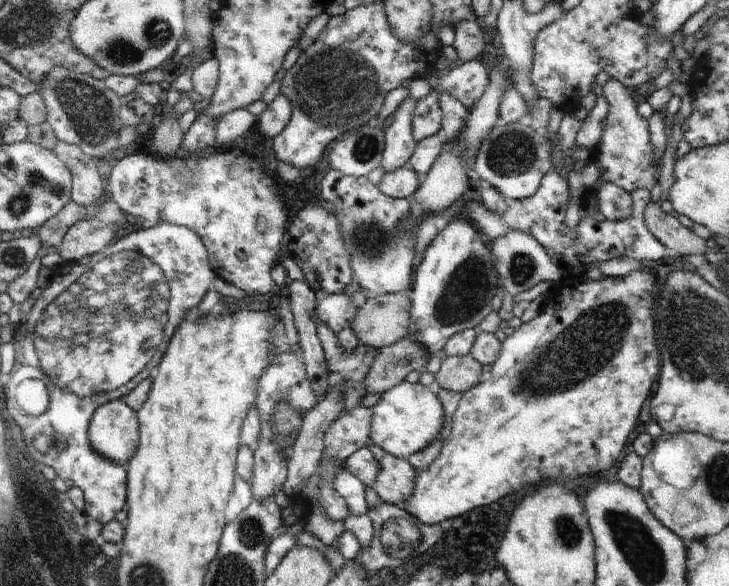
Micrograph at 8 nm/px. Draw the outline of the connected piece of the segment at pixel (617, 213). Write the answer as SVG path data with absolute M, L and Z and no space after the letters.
M602 183L596 189L598 208L608 221L621 221L632 215L631 193L612 183Z

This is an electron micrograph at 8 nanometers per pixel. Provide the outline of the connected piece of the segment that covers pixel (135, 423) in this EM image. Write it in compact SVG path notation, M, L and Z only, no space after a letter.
M121 398L100 405L92 415L87 437L95 453L102 458L123 465L137 453L139 420Z

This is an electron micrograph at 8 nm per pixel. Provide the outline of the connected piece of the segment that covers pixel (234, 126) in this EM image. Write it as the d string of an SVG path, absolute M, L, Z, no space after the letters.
M236 109L222 115L216 123L217 144L221 144L221 148L236 147L242 135L256 125L257 119L247 109Z

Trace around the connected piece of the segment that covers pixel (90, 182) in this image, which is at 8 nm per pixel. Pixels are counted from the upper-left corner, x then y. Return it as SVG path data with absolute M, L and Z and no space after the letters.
M58 140L53 151L73 174L71 200L86 206L101 203L107 196L96 168L96 160L88 156L79 146Z

